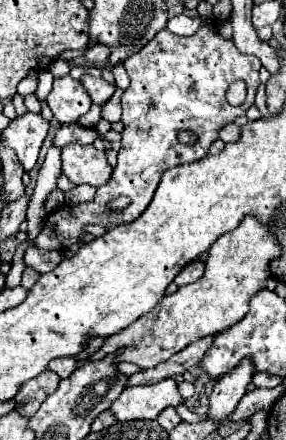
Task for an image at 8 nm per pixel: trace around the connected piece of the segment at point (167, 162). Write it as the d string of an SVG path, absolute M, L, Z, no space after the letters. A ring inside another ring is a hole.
M214 23L202 25L192 37L180 37L162 29L148 45L130 55L122 65L132 83L122 95L122 149L118 151L118 165L114 167L112 179L108 185L96 189L92 201L64 205L52 211L34 241L40 249L60 251L78 243L84 233L82 227L88 223L100 223L110 229L120 223L132 223L138 215L142 215L152 201L162 173L180 163L188 163L186 149L192 157L190 161L206 157L210 145L218 139L218 131L246 115L246 111L254 105L256 89L260 87L258 71L262 67L258 57L240 53L232 39L224 39ZM238 79L248 85L248 97L244 105L232 107L226 101L226 91L230 83ZM184 129L198 135L196 145L190 147L178 143L178 133ZM120 195L130 197L132 203L124 209L124 213L112 213L108 209L108 201Z

